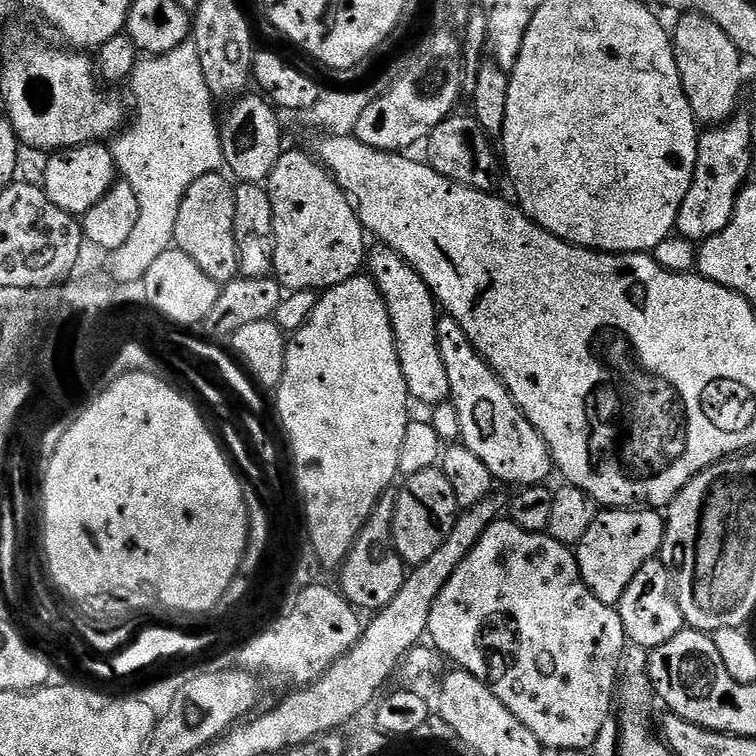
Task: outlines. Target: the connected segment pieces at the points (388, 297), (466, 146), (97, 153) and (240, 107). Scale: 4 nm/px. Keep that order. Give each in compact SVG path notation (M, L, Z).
M376 246L366 256L366 272L378 286L390 314L390 322L396 339L398 362L406 378L409 397L425 406L441 404L450 397L450 378L446 378L446 366L442 362L442 350L436 345L436 321L438 305L436 297L426 282L405 262L402 254L393 248Z
M453 114L446 117L442 123L429 134L426 147L428 156L426 162L438 174L450 178L467 188L476 188L479 192L492 192L495 184L502 180L502 160L492 149L489 133L477 122L471 114Z
M104 142L66 148L51 153L47 160L48 165L44 168L44 180L42 179L44 193L50 198L50 202L54 202L54 206L77 218L83 218L95 204L102 202L102 198L118 180L111 147Z
M241 95L231 105L233 108L229 110L228 117L225 120L223 117L220 124L220 141L227 171L237 181L246 184L264 184L274 170L280 153L285 151L286 144L284 132L280 129L280 120L276 117L277 109L269 104L263 95L252 95Z

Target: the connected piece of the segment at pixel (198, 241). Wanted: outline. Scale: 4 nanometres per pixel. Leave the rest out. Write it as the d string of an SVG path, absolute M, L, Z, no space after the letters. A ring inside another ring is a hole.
M223 171L202 174L202 178L186 190L186 198L182 198L182 206L178 209L178 226L174 226L175 247L194 258L202 274L221 286L240 275L238 242L234 242L235 193L233 181Z

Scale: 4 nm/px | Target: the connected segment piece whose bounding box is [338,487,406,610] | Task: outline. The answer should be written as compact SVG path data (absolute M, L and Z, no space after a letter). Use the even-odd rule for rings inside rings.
M390 487L381 494L380 501L374 506L370 518L360 531L360 537L354 542L354 546L348 552L348 557L338 569L338 575L340 575L338 591L357 610L385 608L394 598L394 594L402 590L406 565L392 541L392 519L394 518L396 493L397 489Z

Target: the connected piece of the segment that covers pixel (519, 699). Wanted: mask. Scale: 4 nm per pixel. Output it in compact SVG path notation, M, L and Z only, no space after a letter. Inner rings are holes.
M500 518L490 525L478 538L474 550L470 550L458 570L454 570L450 582L442 586L442 594L438 594L430 610L427 639L445 661L453 660L457 669L481 680L496 695L498 702L502 702L502 706L506 706L506 710L510 710L510 714L514 714L514 718L518 718L518 722L522 722L522 726L526 726L526 730L530 730L530 734L534 734L534 738L538 738L545 749L580 752L583 748L590 747L603 734L604 727L608 724L608 715L614 712L614 697L618 692L618 677L621 675L620 660L626 645L619 611L613 605L602 602L590 590L590 586L586 586L576 561L576 553L569 545L559 544L554 537L543 532L522 530L511 519Z

